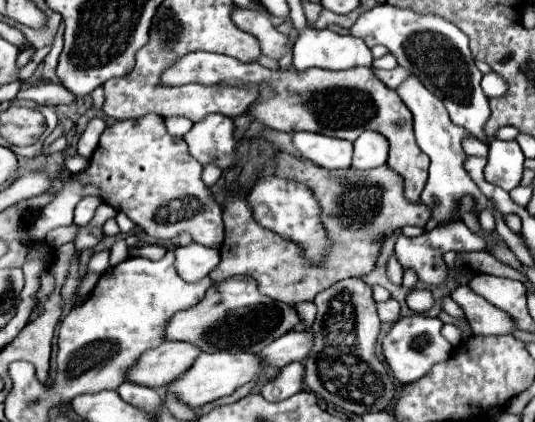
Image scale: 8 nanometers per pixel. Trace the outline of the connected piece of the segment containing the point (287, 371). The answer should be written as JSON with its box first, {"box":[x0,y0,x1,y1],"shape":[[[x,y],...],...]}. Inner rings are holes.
{"box":[262,361,304,401],"shape":[[[300,361],[282,367],[276,377],[262,387],[266,401],[284,401],[298,391],[304,391],[304,365]]]}

